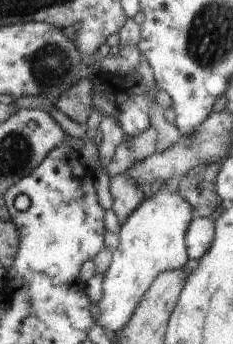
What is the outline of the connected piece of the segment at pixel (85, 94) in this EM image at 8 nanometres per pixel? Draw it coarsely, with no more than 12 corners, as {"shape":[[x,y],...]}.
{"shape":[[85,77],[55,102],[58,110],[87,128],[94,86]]}

